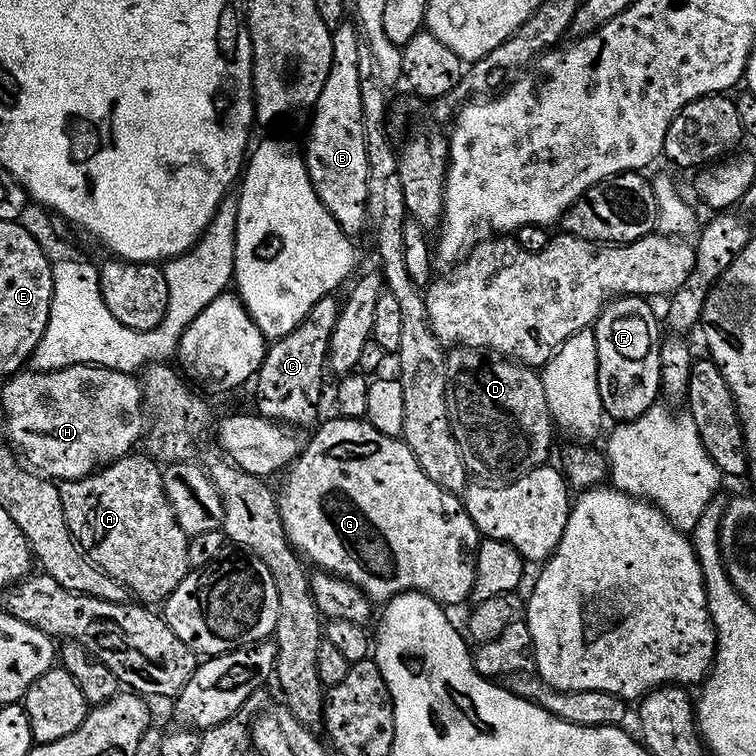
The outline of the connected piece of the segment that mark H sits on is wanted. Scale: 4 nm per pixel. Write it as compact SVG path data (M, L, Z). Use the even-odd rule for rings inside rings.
M99 366L67 368L57 372L24 370L5 384L8 385L2 396L4 408L10 415L20 419L15 422L14 432L10 434L13 445L22 453L27 465L53 481L67 482L91 476L101 466L111 463L118 450L122 454L126 453L144 436L144 389L141 381L127 372L113 372ZM28 386L40 386L41 390L30 397Z

